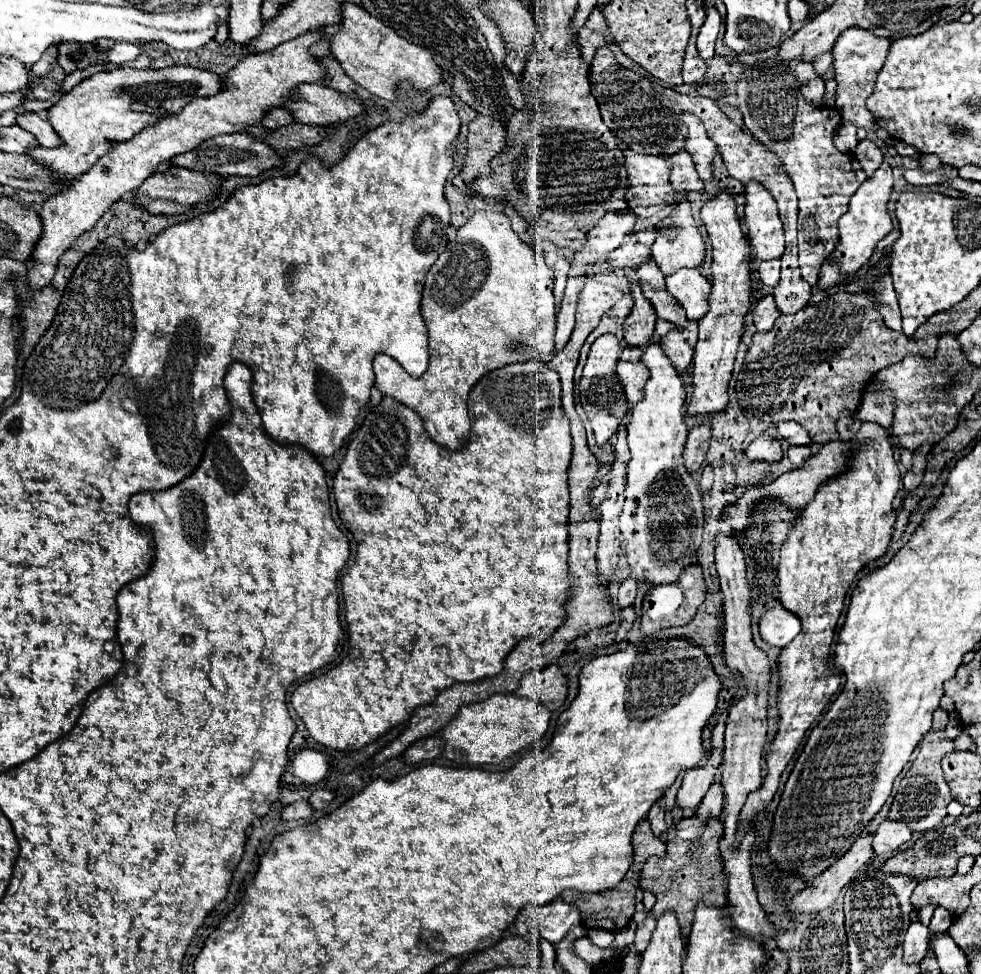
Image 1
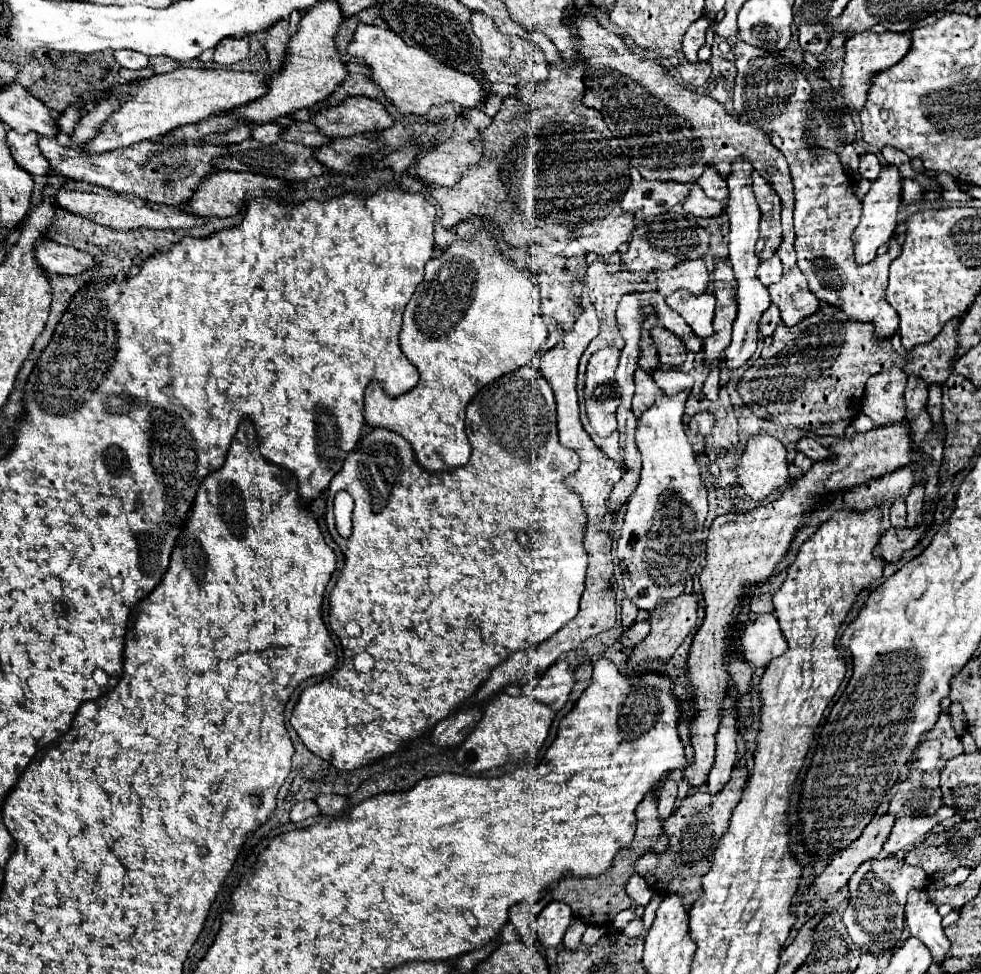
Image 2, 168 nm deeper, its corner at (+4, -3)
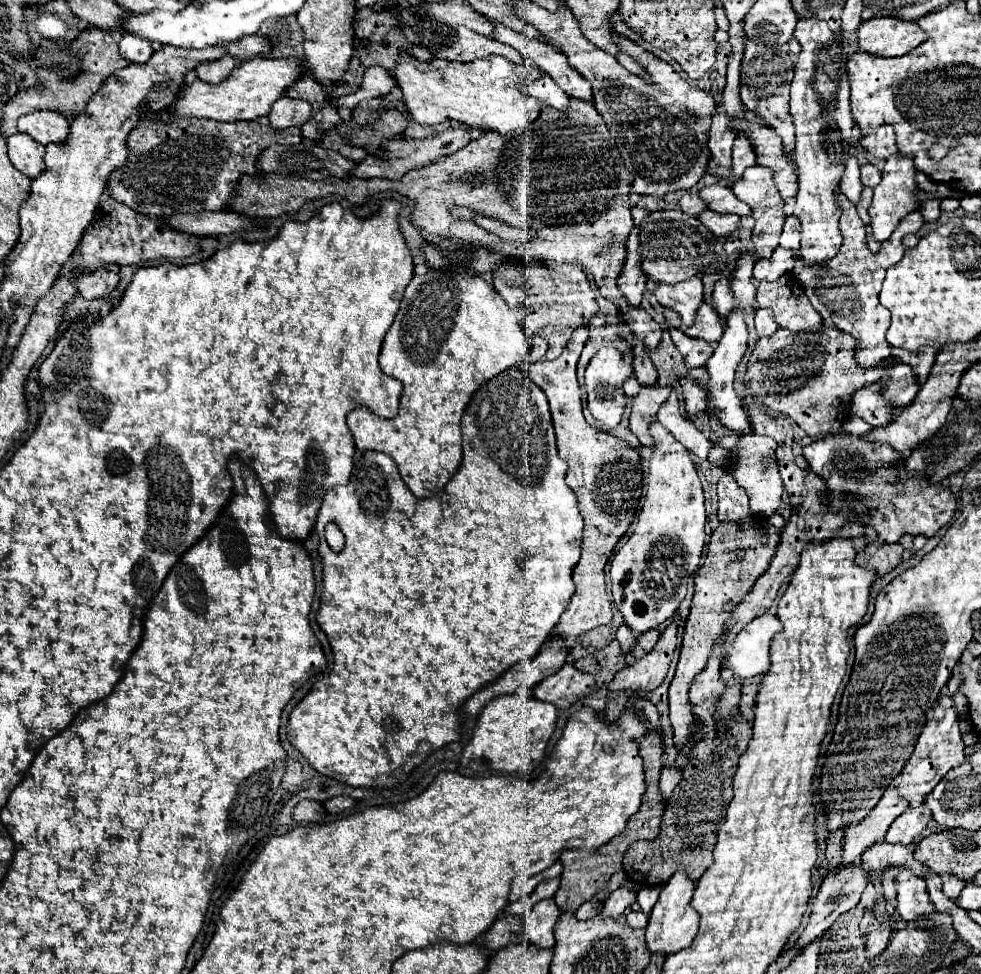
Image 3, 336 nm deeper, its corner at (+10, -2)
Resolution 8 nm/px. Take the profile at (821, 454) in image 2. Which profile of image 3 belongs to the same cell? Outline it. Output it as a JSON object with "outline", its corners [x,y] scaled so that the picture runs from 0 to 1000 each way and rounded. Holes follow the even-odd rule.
{"outline":[[[843,448],[827,454],[819,462],[825,480],[841,493],[843,503],[849,507],[847,520],[851,524],[867,524],[863,507],[882,517],[882,528],[874,530],[874,536],[888,540],[896,556],[916,556],[920,548],[929,550],[953,550],[965,540],[976,524],[973,507],[961,497],[949,497],[943,485],[920,483],[920,470],[906,456],[888,454],[878,448]]]}

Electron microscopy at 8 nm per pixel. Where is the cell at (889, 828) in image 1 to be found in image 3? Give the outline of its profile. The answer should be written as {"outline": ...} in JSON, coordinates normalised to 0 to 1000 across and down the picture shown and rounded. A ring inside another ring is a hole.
{"outline":[[[943,825],[937,830],[927,830],[916,840],[912,840],[902,862],[916,864],[916,867],[929,867],[933,858],[947,846],[947,842],[949,842],[949,832]]]}

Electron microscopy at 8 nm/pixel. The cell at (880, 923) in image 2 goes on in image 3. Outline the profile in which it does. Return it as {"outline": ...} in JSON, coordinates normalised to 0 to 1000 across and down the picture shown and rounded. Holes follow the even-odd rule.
{"outline":[[[892,864],[890,869],[886,869],[880,879],[878,879],[878,887],[882,891],[882,895],[886,897],[886,901],[894,901],[900,899],[900,895],[904,891],[918,891],[918,889],[927,889],[935,899],[941,899],[941,887],[935,885],[931,881],[931,875],[925,869],[918,867],[906,867],[906,864]]]}

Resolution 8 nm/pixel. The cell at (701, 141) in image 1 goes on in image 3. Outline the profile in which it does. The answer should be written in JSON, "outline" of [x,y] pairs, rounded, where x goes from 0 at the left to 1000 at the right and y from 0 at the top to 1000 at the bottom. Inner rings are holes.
{"outline":[[[737,187],[719,191],[713,195],[713,201],[719,203],[719,207],[723,207],[723,214],[727,218],[733,220],[751,220],[751,222],[766,222],[766,214],[755,207],[743,191],[739,191]]]}

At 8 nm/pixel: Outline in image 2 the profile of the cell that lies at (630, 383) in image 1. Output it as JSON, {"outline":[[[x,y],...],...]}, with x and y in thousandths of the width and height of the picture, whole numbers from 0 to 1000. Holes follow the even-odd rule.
{"outline":[[[649,379],[647,381],[647,408],[645,408],[647,428],[651,428],[660,418],[664,418],[664,414],[668,414],[672,406],[676,406],[676,401],[668,395],[664,385],[657,383],[655,379]]]}

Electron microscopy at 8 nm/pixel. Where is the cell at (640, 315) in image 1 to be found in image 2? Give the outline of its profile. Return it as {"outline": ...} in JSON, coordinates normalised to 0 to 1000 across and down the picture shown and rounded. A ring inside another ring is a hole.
{"outline":[[[655,338],[653,340],[653,364],[651,364],[651,377],[657,379],[660,383],[670,379],[672,377],[672,367],[670,367],[670,360],[668,360],[668,354],[666,354],[666,348],[664,348],[664,342],[662,338]]]}

